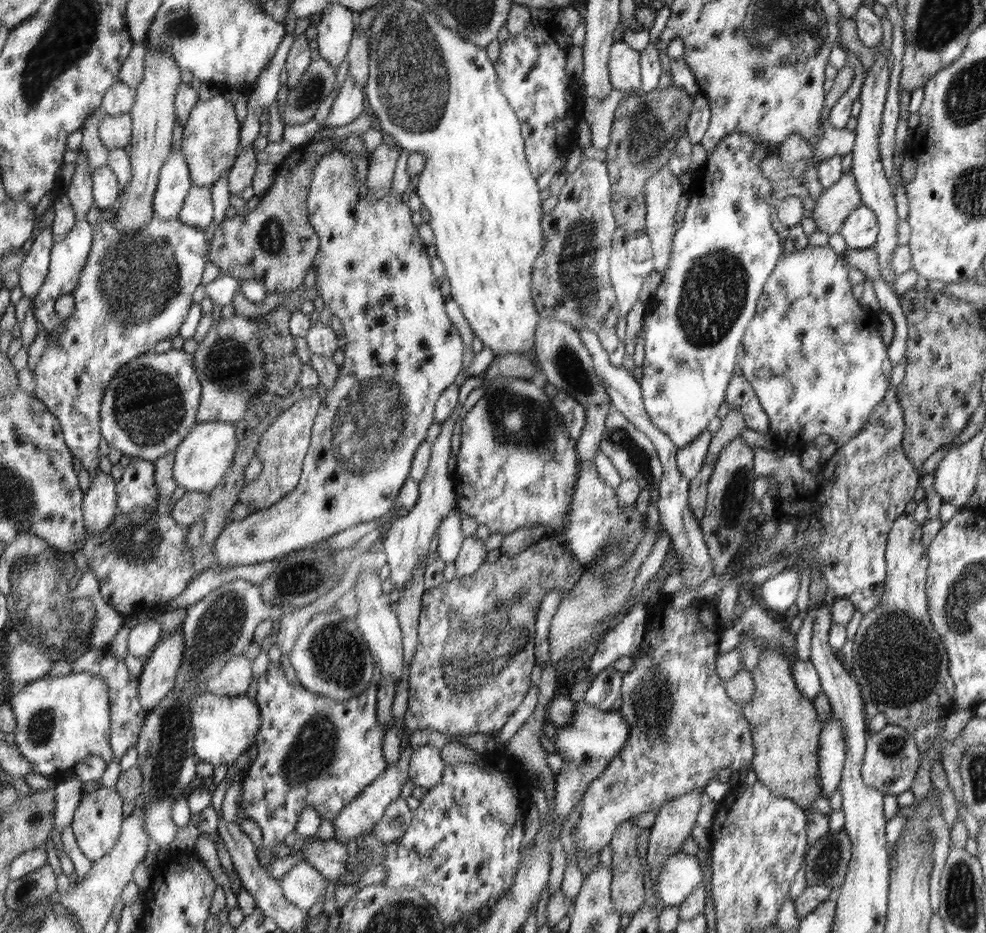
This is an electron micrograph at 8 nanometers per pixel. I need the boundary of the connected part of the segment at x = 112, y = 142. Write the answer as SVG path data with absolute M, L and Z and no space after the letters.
M130 114L106 115L98 127L102 144L109 149L125 147L131 144L134 136L134 123Z

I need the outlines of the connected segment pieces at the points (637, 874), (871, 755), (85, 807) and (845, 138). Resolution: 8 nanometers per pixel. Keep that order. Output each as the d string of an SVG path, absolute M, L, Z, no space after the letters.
M624 821L610 842L611 874L614 876L611 879L611 898L616 910L628 916L639 913L644 905L644 869L636 851L636 840L641 832L635 821Z
M888 724L878 733L868 733L866 750L862 763L862 780L883 795L896 795L910 790L914 776L920 769L922 751L916 740L905 728L895 724Z
M101 786L98 790L81 797L70 826L72 826L80 850L91 862L94 862L102 857L106 858L108 853L115 848L124 820L126 816L123 812L123 797L115 788Z
M828 122L827 132L824 136L820 137L820 142L813 150L813 158L819 162L832 158L832 156L843 157L846 154L850 154L854 148L855 134L850 130L838 129Z

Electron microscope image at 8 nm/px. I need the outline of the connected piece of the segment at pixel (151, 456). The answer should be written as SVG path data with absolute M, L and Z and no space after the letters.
M171 349L165 353L149 352L128 362L107 386L102 403L102 437L109 447L116 448L130 459L155 463L158 458L172 453L198 422L199 403L203 385L196 373L194 355L184 349Z

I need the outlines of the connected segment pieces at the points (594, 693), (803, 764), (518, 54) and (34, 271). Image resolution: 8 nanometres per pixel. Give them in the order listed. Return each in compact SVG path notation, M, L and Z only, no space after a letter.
M609 665L593 678L586 690L584 701L603 711L611 710L614 702L621 696L623 673Z
M765 646L759 648L760 661L751 671L754 695L742 706L743 714L751 723L754 735L755 758L751 762L751 767L757 775L757 780L763 782L774 794L792 799L796 805L808 810L812 801L826 796L819 779L819 737L822 736L822 720L819 718L815 703L804 694L800 694L800 689L792 678L788 655L778 648L770 649Z
M530 23L524 31L512 35L500 45L500 56L496 60L496 73L498 74L498 87L507 95L510 107L518 115L521 124L521 133L526 144L526 158L528 166L534 176L544 174L556 158L566 157L573 147L578 146L576 126L582 118L582 102L584 94L580 94L578 77L570 76L566 72L566 50L558 46L554 36L550 36L550 24L533 25Z
M51 226L42 227L34 238L28 254L24 255L20 276L24 296L34 298L40 291L49 271L49 262L53 245Z

